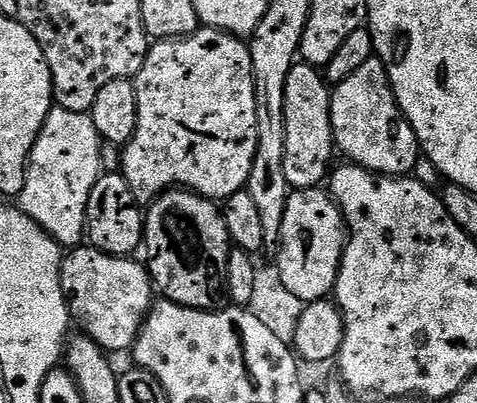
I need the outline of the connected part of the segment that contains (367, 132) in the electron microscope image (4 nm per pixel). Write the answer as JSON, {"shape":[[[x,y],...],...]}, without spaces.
{"shape":[[[375,58],[364,62],[352,78],[344,78],[333,89],[330,117],[337,151],[351,164],[379,172],[382,176],[404,176],[413,173],[420,157],[418,139],[394,97],[386,67]]]}

